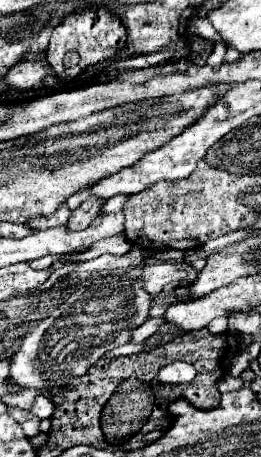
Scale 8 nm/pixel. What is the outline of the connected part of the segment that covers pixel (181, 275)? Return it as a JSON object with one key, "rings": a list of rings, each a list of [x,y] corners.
{"rings":[[[158,263],[158,265],[144,265],[140,279],[144,279],[144,289],[152,295],[160,293],[166,283],[172,281],[188,281],[194,283],[198,271],[190,263]]]}

